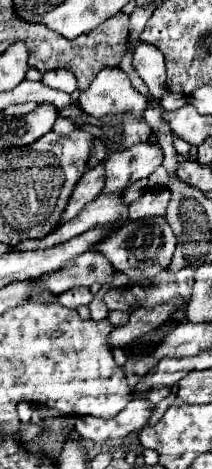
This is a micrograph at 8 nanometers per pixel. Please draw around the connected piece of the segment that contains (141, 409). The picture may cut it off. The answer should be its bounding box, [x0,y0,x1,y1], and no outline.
[76,399,156,441]

